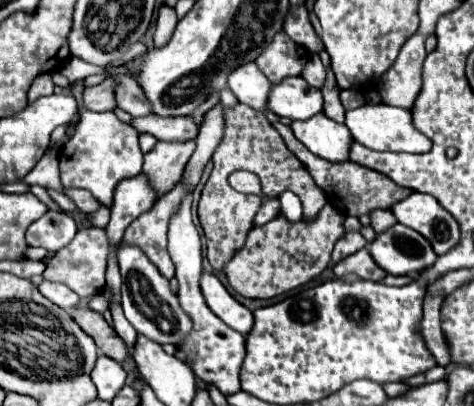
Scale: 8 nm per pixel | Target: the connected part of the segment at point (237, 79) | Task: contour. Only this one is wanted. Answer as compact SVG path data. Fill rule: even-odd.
M255 63L237 67L229 75L229 89L235 93L239 103L245 103L253 109L267 111L267 95L271 93L271 81L257 69Z

